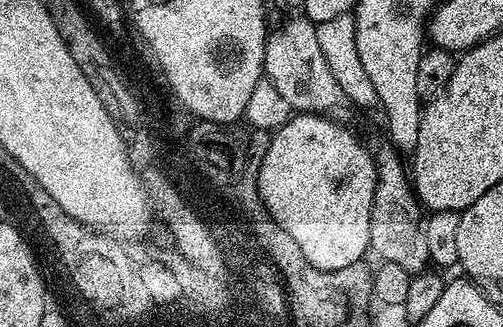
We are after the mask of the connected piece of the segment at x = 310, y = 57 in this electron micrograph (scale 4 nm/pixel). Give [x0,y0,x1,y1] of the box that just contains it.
[264,16,347,116]

